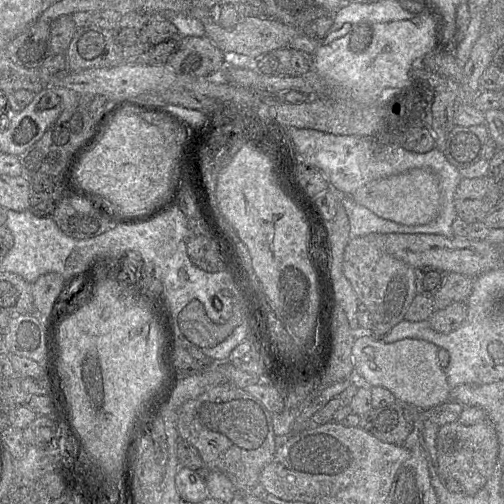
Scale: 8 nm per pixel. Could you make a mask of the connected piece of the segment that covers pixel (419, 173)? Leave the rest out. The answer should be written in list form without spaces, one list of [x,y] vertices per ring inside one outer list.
[[[414,168],[398,175],[373,180],[359,187],[352,198],[377,216],[403,225],[427,224],[440,211],[438,177],[424,168]]]

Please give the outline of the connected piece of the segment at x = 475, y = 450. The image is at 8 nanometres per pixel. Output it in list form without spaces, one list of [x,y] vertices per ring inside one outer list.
[[[488,419],[474,425],[465,426],[458,421],[439,427],[436,438],[437,474],[442,479],[454,479],[461,485],[462,493],[475,495],[486,484],[495,466],[499,443],[495,428]]]

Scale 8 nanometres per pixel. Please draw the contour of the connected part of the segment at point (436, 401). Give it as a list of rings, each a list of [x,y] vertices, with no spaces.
[[[358,334],[352,346],[354,373],[370,386],[388,389],[397,401],[427,410],[448,401],[451,390],[437,359],[439,348],[425,340],[404,338],[392,343]]]

